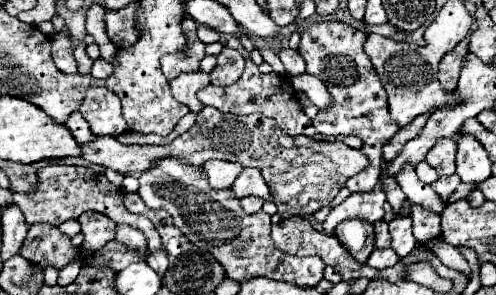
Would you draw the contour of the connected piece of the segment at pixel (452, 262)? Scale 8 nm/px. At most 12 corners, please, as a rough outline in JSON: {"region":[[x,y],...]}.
{"region":[[441,238],[426,243],[440,261],[470,279],[471,268],[463,255]]}

